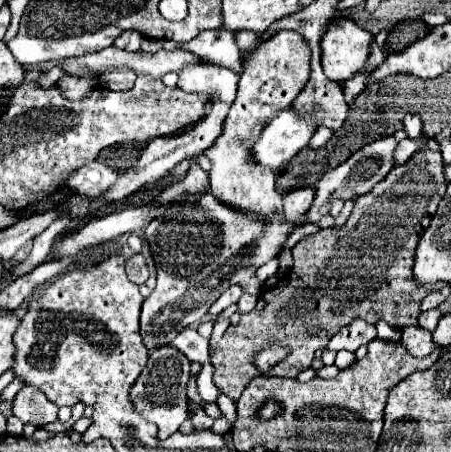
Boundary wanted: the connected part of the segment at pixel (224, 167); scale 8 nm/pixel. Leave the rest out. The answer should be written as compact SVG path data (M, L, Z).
M279 31L275 37L267 39L243 65L237 99L225 119L223 133L215 139L215 143L203 151L205 157L211 159L211 193L241 211L255 213L263 219L271 219L273 213L283 213L281 195L275 191L275 177L271 169L263 169L263 165L255 165L251 161L251 149L259 139L263 125L279 111L289 109L293 99L301 93L309 79L309 47L303 37L295 31Z

